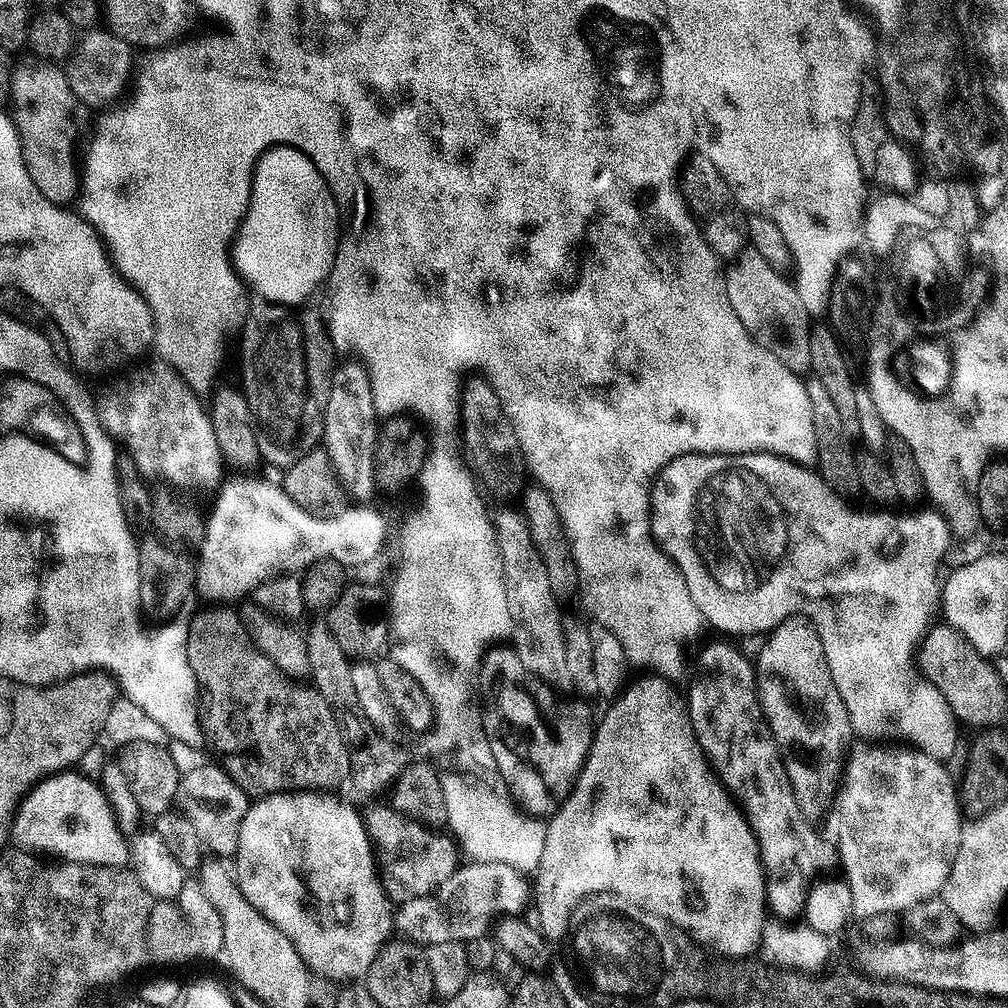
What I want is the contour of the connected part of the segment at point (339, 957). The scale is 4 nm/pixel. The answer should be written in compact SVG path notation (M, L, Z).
M279 792L273 796L261 796L255 802L249 803L248 813L240 823L238 846L234 857L234 875L236 884L242 890L246 902L250 902L250 906L254 906L254 910L258 910L267 920L274 922L274 926L278 926L278 930L282 930L282 934L286 934L286 938L290 938L290 942L294 942L294 946L298 950L302 962L308 967L309 973L321 981L356 982L359 981L356 980L359 976L360 979L367 977L374 958L380 953L381 948L389 943L390 937L393 935L394 905L388 895L384 893L384 884L380 880L378 871L378 860L374 855L368 832L364 829L363 817L358 812L355 813L346 801L339 800L336 794Z

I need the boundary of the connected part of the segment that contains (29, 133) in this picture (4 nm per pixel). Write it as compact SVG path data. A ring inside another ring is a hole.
M39 58L29 59L29 64L12 68L10 115L22 146L22 158L34 186L50 198L50 202L68 206L78 196L78 160L72 157L76 148L76 111L82 108L74 90L70 90L67 71L55 68L55 63Z

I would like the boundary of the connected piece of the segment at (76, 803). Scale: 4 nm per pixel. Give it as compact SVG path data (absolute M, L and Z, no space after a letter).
M76 770L58 772L36 785L17 809L11 839L17 849L70 863L118 868L130 860L129 841L117 828L106 794L93 777L79 776Z

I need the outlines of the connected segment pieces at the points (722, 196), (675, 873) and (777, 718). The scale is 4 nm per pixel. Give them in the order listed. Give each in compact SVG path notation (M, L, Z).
M693 155L683 165L678 183L680 195L687 204L689 213L698 221L704 233L704 241L708 243L712 253L719 256L721 261L735 261L749 243L748 229L738 211L737 202L732 197L730 186L726 186L726 178L718 174L718 166L714 166L714 162L704 156Z
M655 674L641 675L641 680L633 679L598 720L592 733L592 745L586 762L576 779L572 793L564 799L560 809L546 824L546 846L542 848L542 862L537 866L534 879L534 908L536 904L535 923L545 938L552 936L567 937L574 920L576 907L580 900L592 896L595 892L613 892L613 897L626 898L627 903L637 908L646 908L649 912L666 918L673 928L681 928L697 944L725 958L748 958L760 947L760 935L766 923L766 897L764 894L764 869L760 865L760 849L756 845L748 820L740 811L739 804L728 795L720 780L712 771L712 766L700 748L698 738L692 729L688 717L687 703L675 692L673 685L662 676Z
M791 616L767 633L763 640L760 657L755 657L754 660L756 696L760 699L760 709L764 712L764 723L768 725L772 739L780 747L780 757L784 759L794 798L802 814L809 821L816 822L816 819L819 821L828 812L841 785L846 757L854 740L850 718L838 694L838 686L834 686L834 678L830 678L826 650L822 650L822 638L818 638L818 630L812 625L812 621L804 616Z

